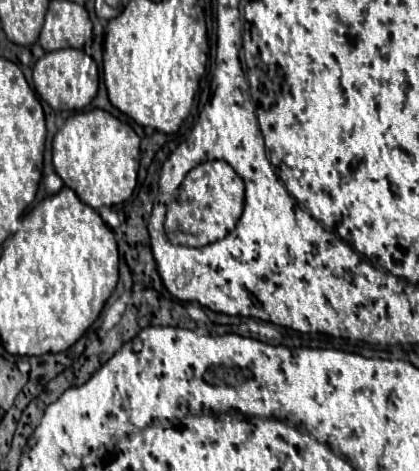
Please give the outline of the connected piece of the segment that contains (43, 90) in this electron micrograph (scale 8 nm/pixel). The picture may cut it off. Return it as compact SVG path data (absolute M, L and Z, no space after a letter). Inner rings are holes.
M59 49L45 53L33 67L33 86L41 100L55 111L80 112L87 108L97 95L99 71L95 61L79 49Z

